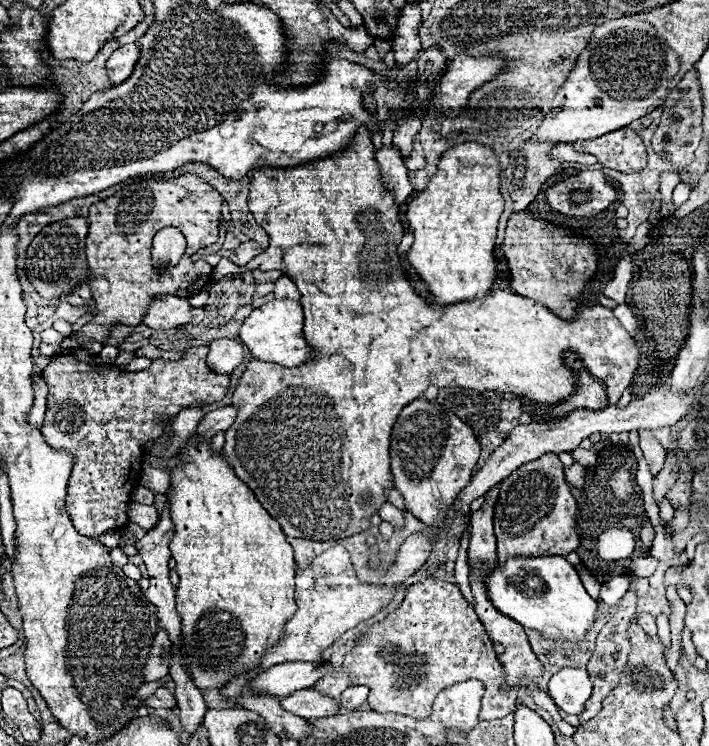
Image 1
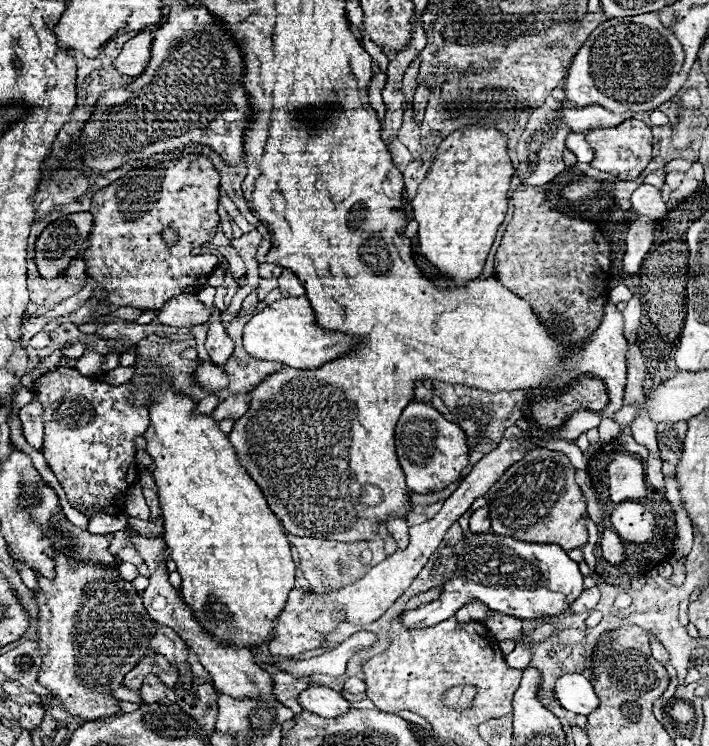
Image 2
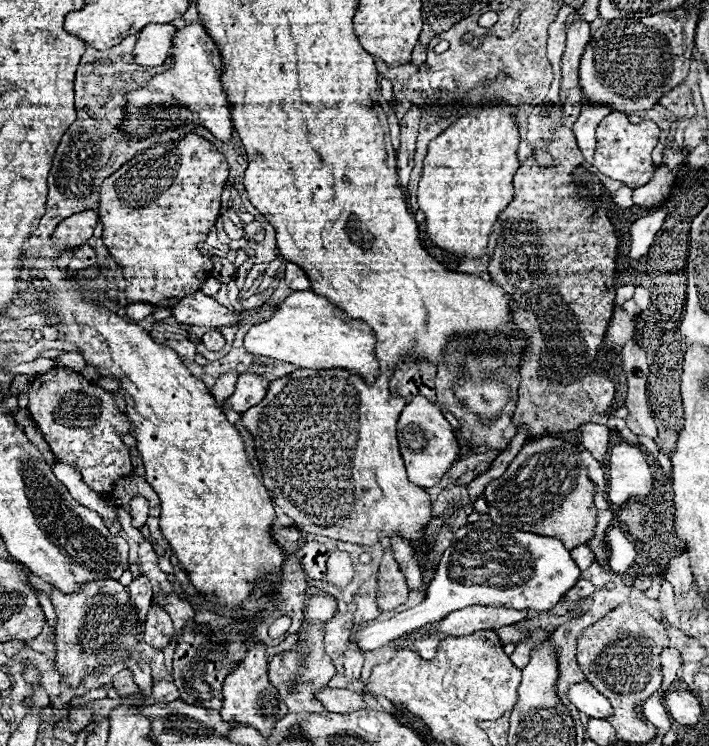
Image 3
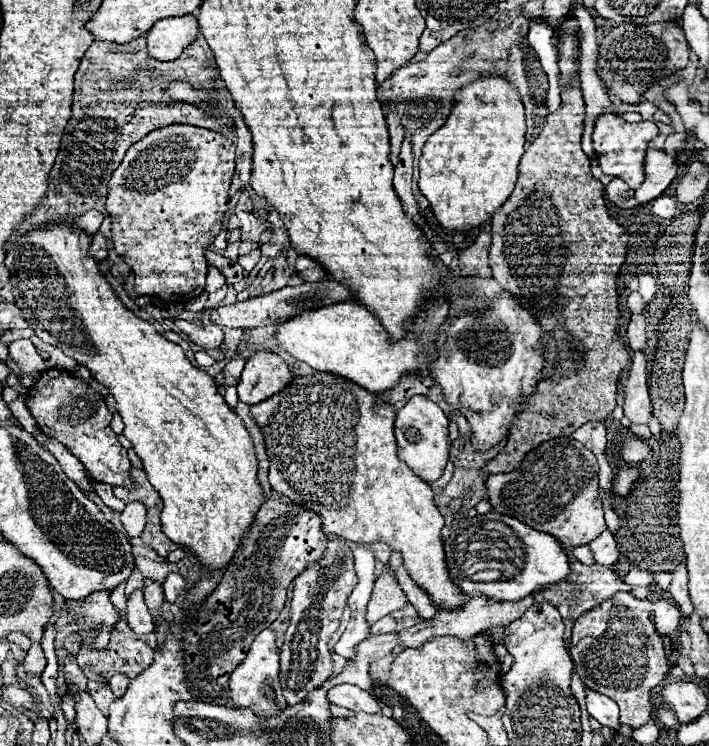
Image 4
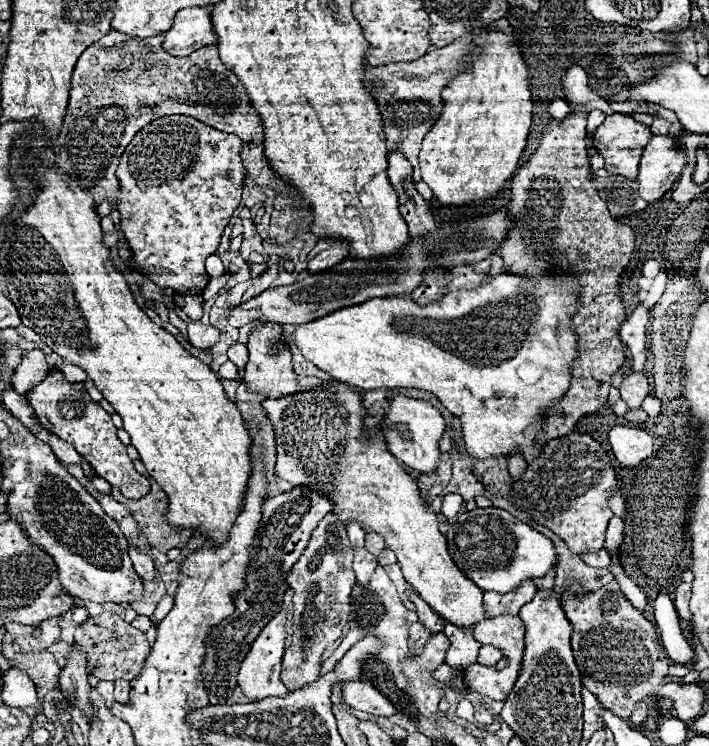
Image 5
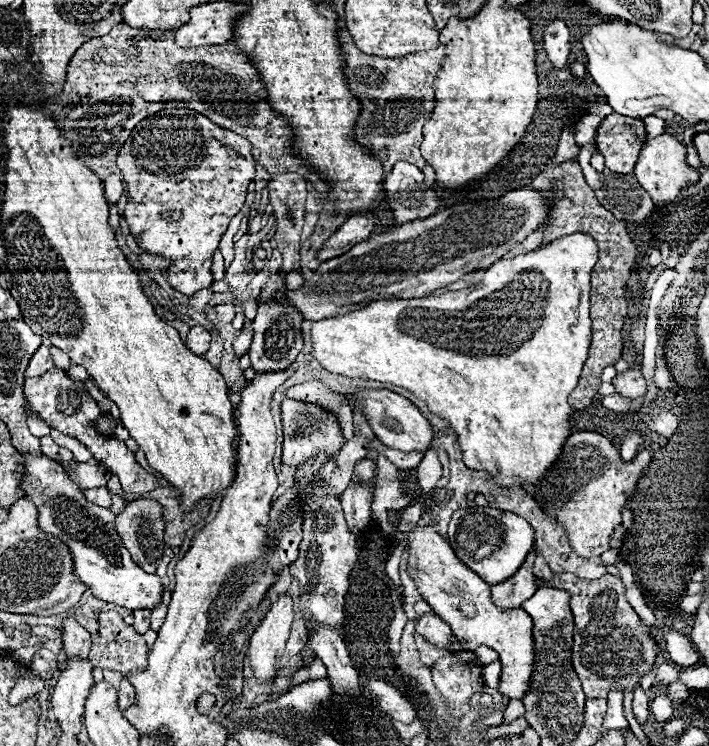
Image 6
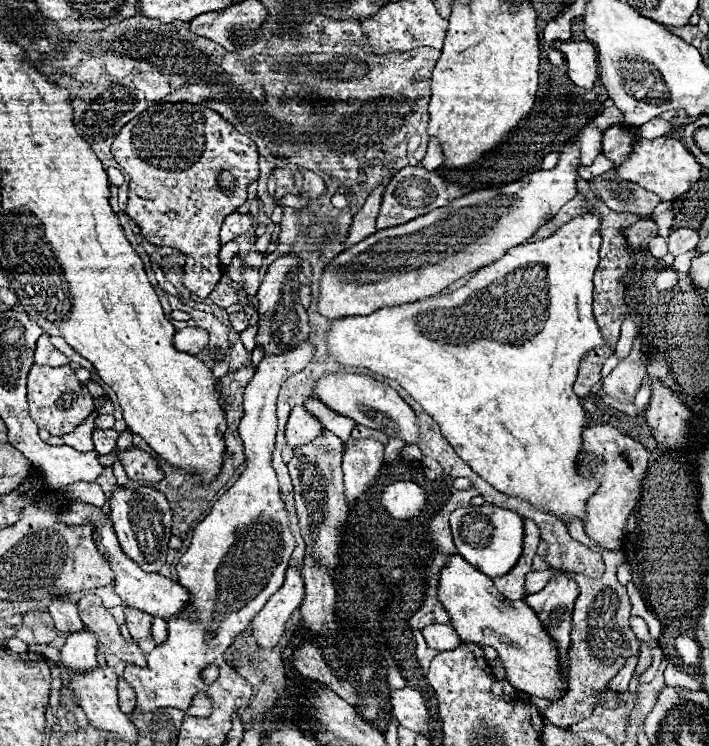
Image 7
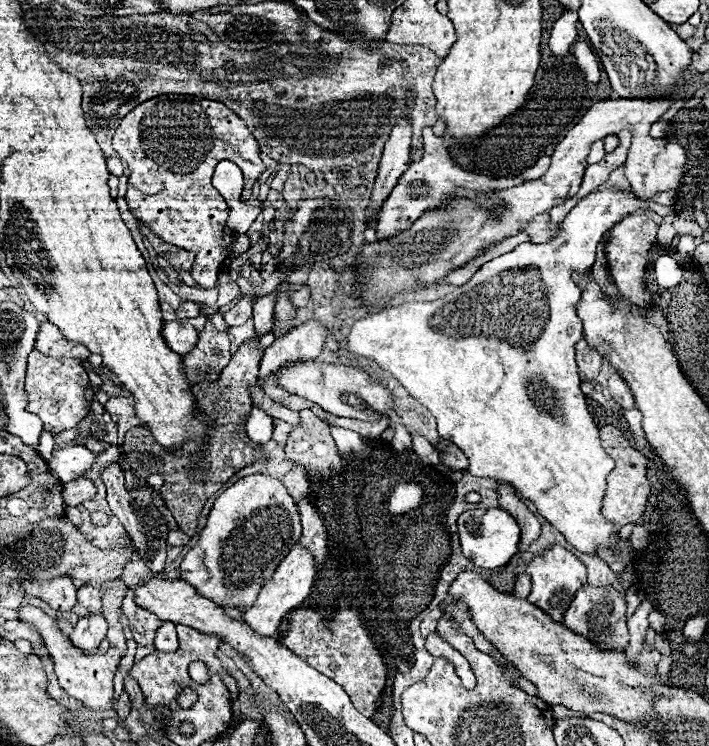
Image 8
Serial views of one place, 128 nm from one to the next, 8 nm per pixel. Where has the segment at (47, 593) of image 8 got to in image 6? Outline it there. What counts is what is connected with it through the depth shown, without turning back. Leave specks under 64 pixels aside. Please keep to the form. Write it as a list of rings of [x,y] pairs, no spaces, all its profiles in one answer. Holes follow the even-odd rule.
[[[66,620],[62,628],[62,640],[64,640],[64,656],[70,658],[88,658],[90,654],[90,634],[76,622]]]

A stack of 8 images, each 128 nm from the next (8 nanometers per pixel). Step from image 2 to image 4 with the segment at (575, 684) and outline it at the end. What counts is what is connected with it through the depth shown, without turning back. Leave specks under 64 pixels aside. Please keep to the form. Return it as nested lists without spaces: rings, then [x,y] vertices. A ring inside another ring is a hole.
[[[586,688],[586,710],[602,726],[612,726],[616,730],[620,728],[620,724],[618,724],[618,706],[608,696]]]

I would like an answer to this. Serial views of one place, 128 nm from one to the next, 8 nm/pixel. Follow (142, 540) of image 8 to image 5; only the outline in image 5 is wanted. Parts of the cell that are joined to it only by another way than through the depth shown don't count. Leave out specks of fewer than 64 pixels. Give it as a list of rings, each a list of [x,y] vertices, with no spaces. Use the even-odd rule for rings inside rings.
[[[130,548],[130,558],[132,558],[132,564],[134,564],[134,570],[136,574],[142,578],[142,580],[154,580],[154,564],[152,564],[152,558],[146,556],[146,552],[138,552],[136,548]]]

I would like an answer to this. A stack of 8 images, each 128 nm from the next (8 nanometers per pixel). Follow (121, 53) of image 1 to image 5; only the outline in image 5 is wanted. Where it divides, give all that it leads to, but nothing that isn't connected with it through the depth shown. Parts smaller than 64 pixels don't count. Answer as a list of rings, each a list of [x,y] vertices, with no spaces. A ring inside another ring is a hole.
[[[184,8],[174,16],[174,24],[164,34],[162,48],[174,56],[186,56],[200,46],[216,44],[208,8]]]

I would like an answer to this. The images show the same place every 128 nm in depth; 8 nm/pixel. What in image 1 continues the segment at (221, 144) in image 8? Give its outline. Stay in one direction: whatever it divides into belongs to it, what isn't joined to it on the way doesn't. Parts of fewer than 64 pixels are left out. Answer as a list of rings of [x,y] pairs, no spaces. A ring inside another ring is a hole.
[[[184,174],[172,180],[136,178],[134,184],[124,184],[112,198],[90,206],[86,258],[88,268],[92,270],[90,286],[96,300],[97,314],[76,332],[78,346],[84,348],[94,340],[104,344],[114,326],[140,326],[142,316],[148,310],[148,302],[158,294],[184,298],[198,294],[198,290],[208,284],[212,268],[206,262],[192,262],[190,256],[218,240],[222,204],[224,200],[212,186],[206,186],[194,174]],[[166,226],[178,228],[186,236],[188,248],[172,270],[158,274],[150,262],[150,248],[154,234]],[[96,284],[102,284],[104,288],[96,290]]]

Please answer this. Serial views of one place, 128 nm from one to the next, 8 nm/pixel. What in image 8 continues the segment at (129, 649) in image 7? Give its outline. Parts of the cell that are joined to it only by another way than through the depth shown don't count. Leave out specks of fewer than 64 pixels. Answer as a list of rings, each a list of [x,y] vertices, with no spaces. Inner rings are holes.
[[[80,586],[78,588],[78,602],[74,610],[78,616],[86,614],[100,614],[102,612],[102,598],[94,586]]]

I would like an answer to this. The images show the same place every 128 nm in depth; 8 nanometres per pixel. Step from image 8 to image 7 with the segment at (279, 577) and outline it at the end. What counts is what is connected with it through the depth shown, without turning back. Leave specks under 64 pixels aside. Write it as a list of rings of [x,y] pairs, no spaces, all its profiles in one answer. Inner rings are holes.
[[[288,566],[282,588],[276,594],[272,594],[272,598],[252,620],[252,636],[256,638],[260,648],[266,650],[280,644],[286,622],[290,620],[292,612],[300,608],[302,600],[304,600],[304,582],[298,574],[298,568]]]

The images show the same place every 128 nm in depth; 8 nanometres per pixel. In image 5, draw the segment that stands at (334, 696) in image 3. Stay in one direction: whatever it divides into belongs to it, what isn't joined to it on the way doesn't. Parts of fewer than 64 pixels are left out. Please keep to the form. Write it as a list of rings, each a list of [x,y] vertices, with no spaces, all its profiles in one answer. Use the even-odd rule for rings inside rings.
[[[346,682],[342,686],[342,698],[350,708],[374,714],[374,716],[392,716],[398,710],[368,682]]]

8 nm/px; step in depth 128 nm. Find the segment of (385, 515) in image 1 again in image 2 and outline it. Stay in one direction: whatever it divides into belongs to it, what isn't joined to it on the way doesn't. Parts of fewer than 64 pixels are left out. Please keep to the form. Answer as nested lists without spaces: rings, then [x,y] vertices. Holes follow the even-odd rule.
[[[388,516],[386,518],[386,526],[388,526],[388,532],[394,536],[394,540],[398,544],[398,550],[406,548],[408,546],[408,524],[406,524],[406,518]]]

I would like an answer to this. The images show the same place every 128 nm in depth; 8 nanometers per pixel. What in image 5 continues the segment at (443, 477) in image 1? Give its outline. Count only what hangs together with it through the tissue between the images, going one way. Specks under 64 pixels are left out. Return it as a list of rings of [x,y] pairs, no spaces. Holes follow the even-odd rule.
[[[398,396],[392,398],[390,410],[384,416],[384,436],[386,436],[386,444],[388,450],[408,468],[426,474],[426,472],[434,472],[438,468],[440,462],[440,438],[444,434],[444,418],[438,412],[438,408],[434,408],[430,402],[426,400],[416,400],[416,398],[408,398],[408,396]]]

